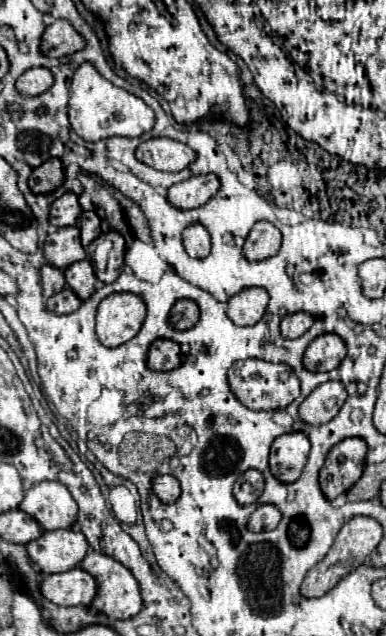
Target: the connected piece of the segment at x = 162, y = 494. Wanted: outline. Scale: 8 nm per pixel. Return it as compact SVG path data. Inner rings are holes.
M158 475L152 479L152 491L162 503L174 503L180 497L180 483L174 475Z

